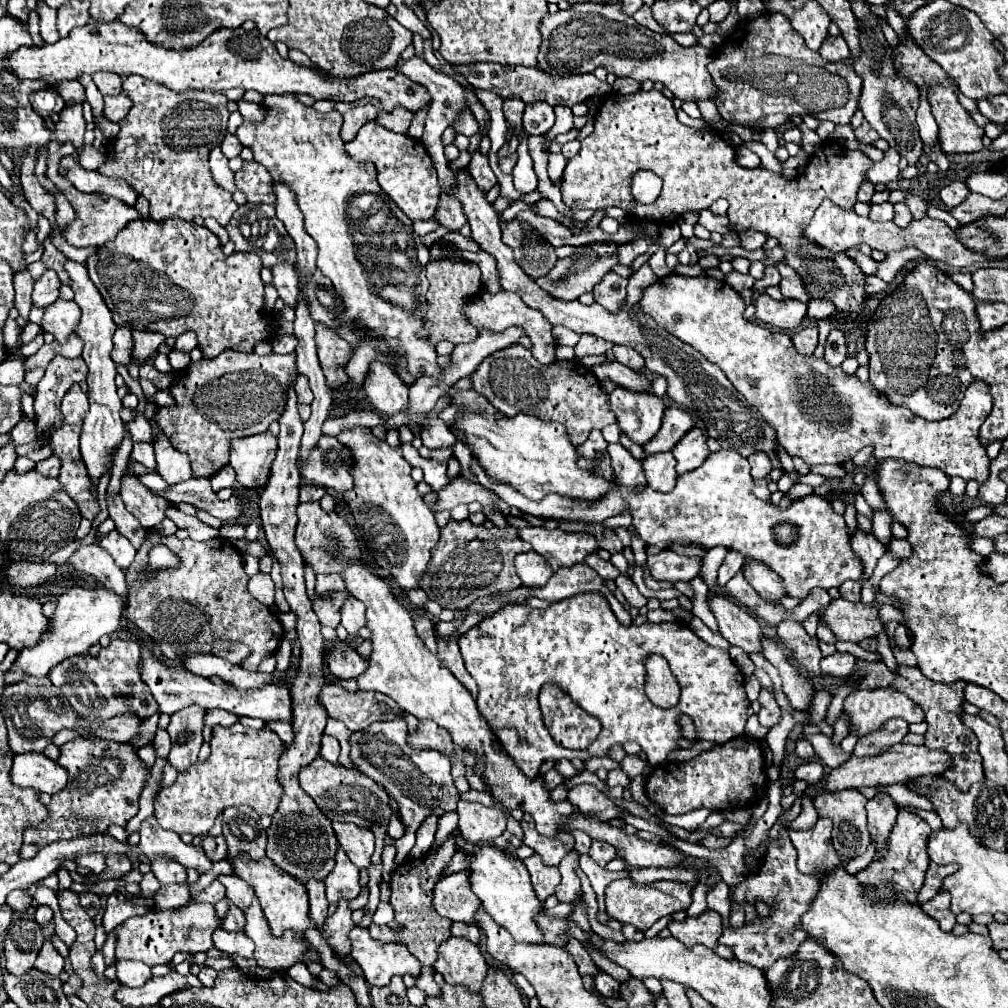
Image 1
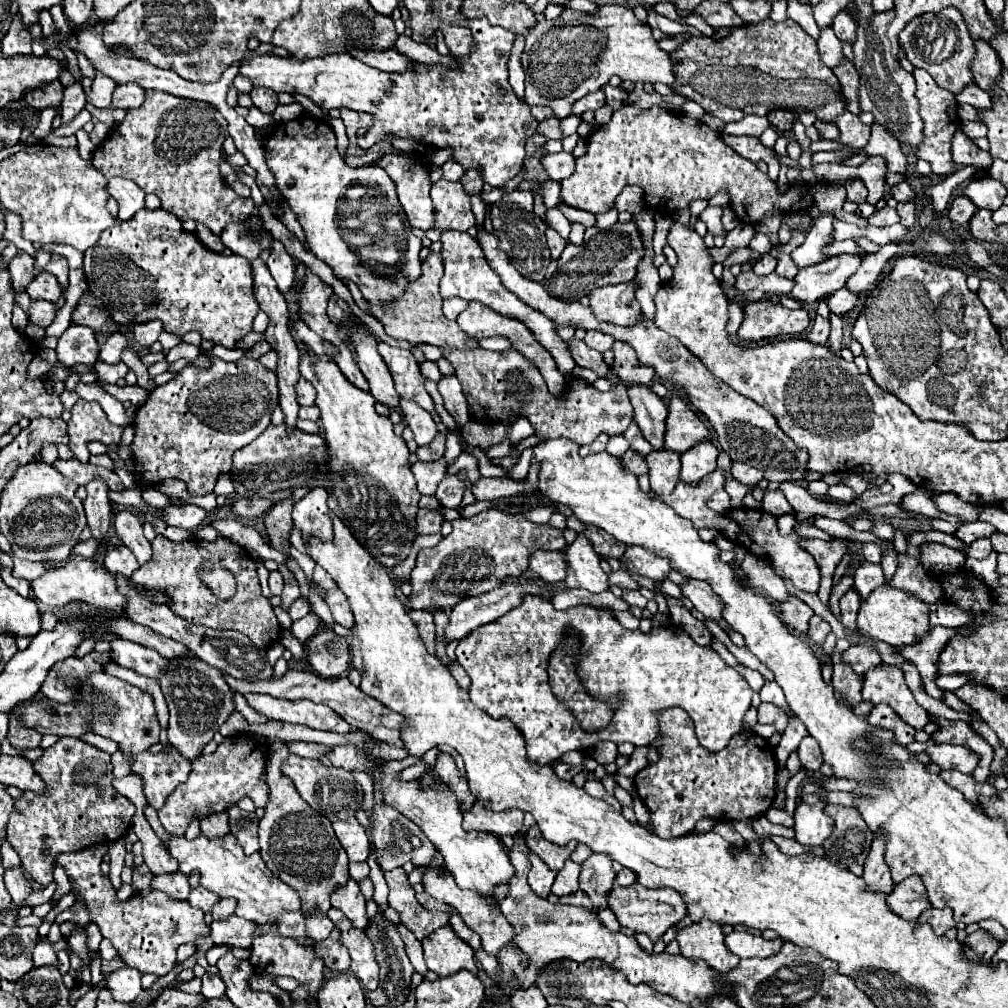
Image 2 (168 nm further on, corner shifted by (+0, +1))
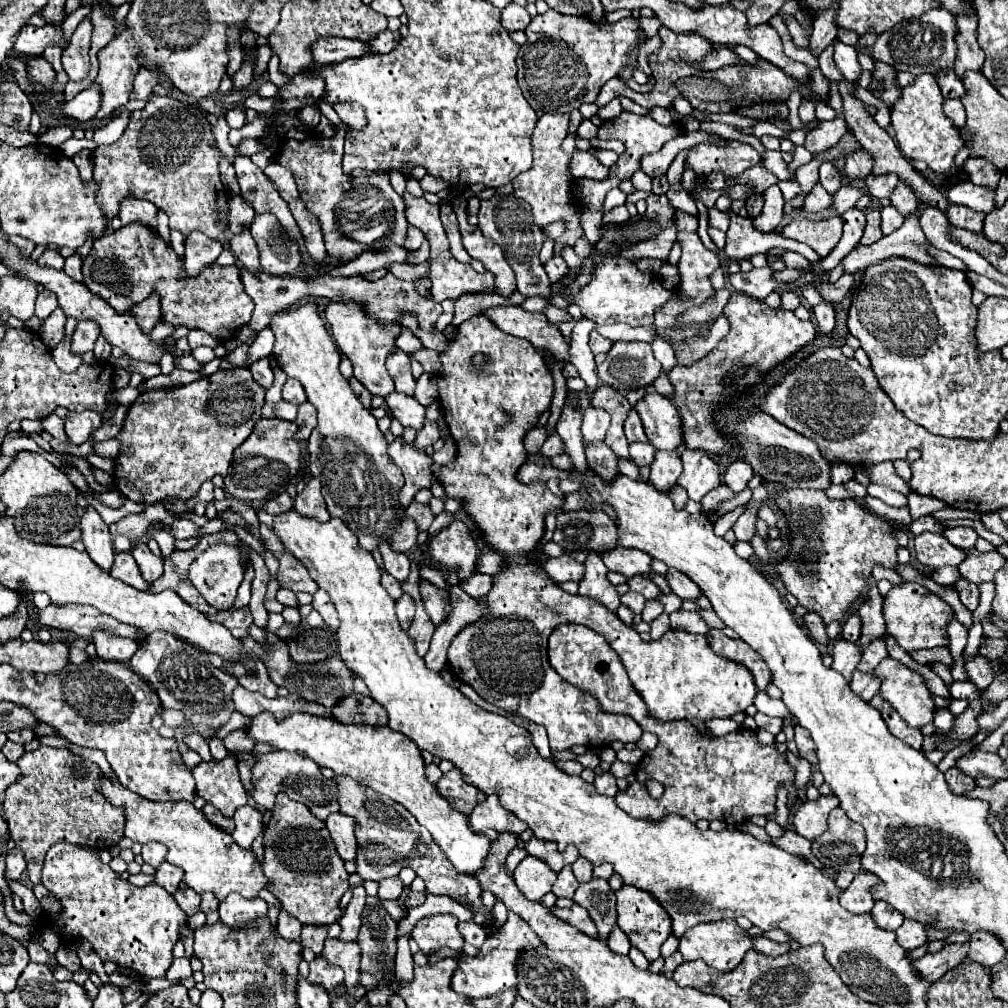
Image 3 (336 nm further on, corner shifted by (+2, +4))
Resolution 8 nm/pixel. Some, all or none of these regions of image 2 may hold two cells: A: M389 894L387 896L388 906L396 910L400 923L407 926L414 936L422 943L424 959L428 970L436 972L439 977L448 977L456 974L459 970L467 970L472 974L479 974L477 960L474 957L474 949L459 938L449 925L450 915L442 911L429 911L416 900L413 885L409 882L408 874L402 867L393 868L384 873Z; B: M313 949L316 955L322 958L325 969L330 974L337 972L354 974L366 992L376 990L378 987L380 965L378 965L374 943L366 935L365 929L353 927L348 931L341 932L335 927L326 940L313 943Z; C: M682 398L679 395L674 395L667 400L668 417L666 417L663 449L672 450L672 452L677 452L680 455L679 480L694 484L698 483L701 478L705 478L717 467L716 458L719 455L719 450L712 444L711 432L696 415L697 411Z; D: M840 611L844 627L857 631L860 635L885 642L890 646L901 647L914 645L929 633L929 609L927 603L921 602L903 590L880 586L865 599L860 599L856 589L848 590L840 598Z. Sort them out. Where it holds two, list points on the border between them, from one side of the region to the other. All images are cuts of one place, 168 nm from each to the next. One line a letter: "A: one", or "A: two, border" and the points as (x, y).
A: two, border (449, 925), (436, 929), (421, 942)
B: two, border (341, 932), (339, 940), (345, 946), (350, 959), (348, 971)
C: two, border (710, 440), (697, 441), (680, 455)
D: two, border (863, 599), (858, 606), (855, 617), (857, 630)

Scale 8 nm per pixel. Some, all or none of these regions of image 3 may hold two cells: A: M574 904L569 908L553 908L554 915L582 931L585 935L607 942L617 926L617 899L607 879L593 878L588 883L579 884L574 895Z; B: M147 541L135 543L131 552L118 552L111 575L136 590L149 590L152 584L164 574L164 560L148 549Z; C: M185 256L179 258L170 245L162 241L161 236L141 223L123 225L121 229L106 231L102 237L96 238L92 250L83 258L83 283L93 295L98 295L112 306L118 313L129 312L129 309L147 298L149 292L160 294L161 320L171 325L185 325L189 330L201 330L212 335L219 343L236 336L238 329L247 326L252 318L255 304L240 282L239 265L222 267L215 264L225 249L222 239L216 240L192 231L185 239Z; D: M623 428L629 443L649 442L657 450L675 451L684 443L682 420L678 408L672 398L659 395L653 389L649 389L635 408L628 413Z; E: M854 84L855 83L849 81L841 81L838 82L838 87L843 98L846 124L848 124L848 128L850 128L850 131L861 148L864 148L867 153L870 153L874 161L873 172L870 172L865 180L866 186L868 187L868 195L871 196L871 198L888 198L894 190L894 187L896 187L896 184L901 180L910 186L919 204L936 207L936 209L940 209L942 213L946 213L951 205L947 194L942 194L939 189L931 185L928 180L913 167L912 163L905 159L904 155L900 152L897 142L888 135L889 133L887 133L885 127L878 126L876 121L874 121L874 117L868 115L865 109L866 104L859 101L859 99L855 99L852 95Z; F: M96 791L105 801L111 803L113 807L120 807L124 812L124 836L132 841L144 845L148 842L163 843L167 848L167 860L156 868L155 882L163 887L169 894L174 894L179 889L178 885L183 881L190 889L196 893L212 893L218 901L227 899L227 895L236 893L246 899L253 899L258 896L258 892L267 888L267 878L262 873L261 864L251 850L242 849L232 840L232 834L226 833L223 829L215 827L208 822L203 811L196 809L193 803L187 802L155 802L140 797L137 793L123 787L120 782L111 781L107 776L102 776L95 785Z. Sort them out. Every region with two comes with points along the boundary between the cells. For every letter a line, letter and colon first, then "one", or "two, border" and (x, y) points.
A: two, border (574, 903), (576, 902), (585, 909), (595, 925), (597, 937)
B: two, border (131, 552), (141, 577), (148, 584)
C: two, border (183, 259), (184, 269), (192, 277), (197, 276), (210, 264), (214, 264)
D: two, border (635, 408), (642, 425), (649, 441)
E: two, border (873, 172), (876, 174), (892, 172), (899, 179)
F: two, border (166, 861), (174, 864), (182, 872), (183, 880)

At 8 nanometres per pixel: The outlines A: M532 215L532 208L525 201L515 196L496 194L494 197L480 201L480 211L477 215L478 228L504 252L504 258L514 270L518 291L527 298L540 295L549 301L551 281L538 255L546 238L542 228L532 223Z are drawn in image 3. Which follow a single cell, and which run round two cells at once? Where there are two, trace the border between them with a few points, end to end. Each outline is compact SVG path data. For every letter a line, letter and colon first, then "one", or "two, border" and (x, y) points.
A: one

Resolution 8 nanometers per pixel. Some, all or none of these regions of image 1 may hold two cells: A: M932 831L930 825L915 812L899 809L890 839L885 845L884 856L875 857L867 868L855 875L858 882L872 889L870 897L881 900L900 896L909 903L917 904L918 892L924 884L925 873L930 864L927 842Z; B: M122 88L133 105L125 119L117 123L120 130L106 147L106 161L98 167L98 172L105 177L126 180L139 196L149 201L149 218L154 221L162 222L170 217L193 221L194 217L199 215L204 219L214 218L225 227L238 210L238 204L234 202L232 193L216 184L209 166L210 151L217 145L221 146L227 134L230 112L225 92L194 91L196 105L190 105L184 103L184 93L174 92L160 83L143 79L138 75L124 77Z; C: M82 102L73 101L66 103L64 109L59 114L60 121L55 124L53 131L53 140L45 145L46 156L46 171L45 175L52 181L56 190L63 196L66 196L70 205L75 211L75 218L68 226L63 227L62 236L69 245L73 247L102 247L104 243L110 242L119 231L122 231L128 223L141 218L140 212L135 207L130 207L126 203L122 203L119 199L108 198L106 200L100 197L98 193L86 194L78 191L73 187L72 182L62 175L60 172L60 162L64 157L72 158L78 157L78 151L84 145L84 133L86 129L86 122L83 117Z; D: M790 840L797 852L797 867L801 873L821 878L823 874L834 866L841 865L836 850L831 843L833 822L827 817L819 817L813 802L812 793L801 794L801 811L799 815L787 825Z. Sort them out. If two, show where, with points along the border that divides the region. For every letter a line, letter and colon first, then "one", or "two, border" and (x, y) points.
A: one
B: one
C: two, border (53, 140), (59, 142), (68, 141), (78, 150)
D: two, border (819, 817), (810, 827), (805, 829), (789, 829)

